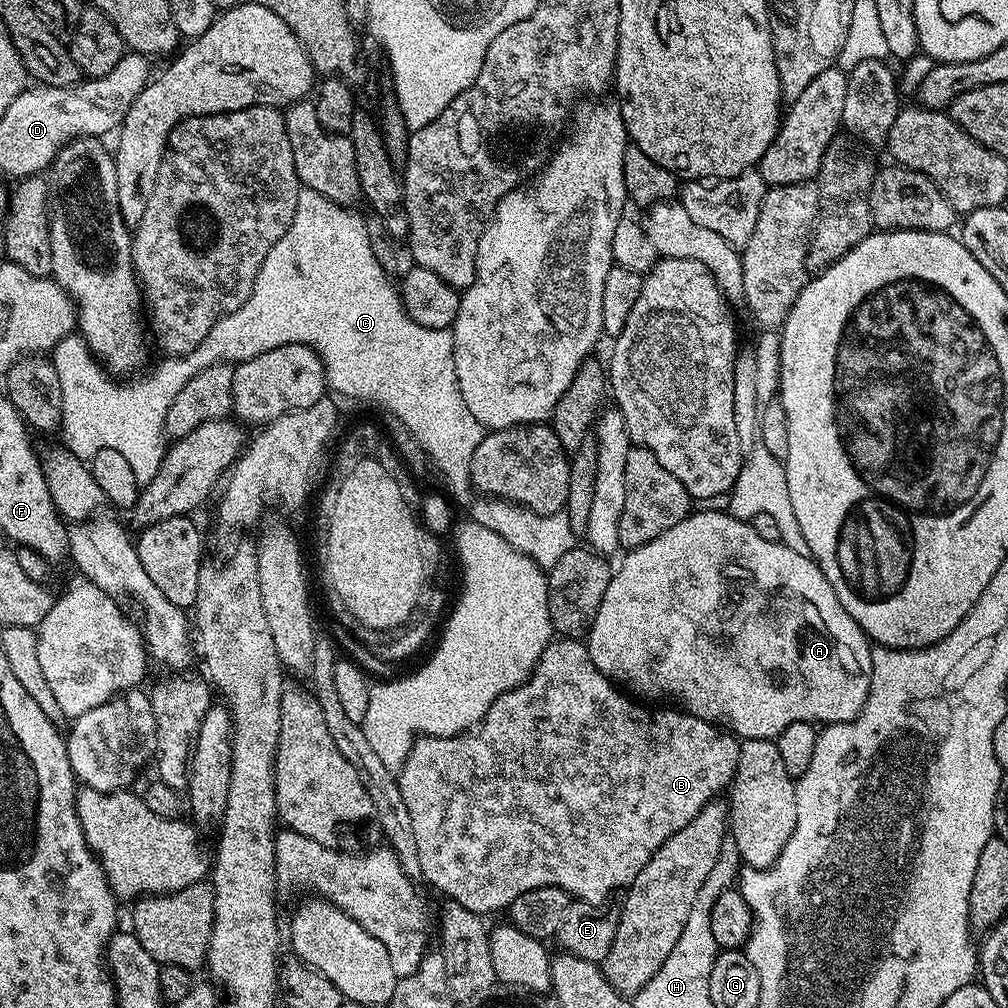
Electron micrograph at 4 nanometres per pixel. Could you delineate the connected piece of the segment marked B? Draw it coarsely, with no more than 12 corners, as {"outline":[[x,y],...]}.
{"outline":[[556,638],[395,779],[479,914],[627,889],[740,740]]}

